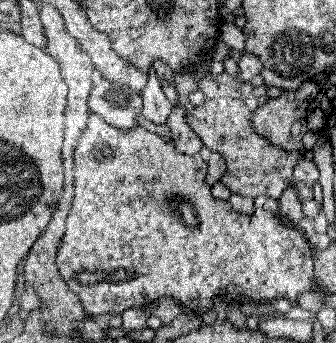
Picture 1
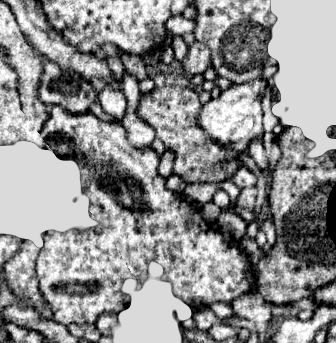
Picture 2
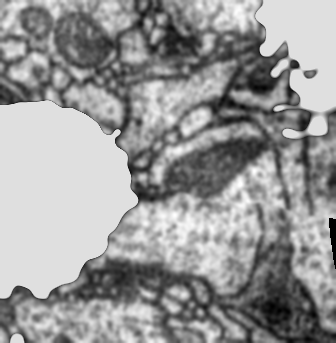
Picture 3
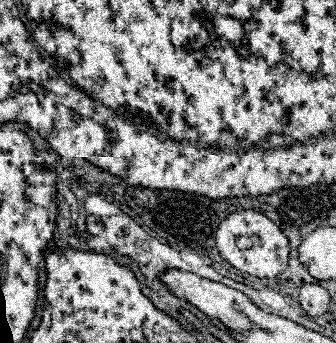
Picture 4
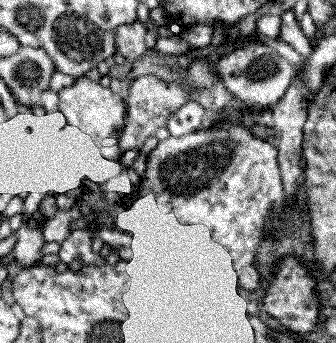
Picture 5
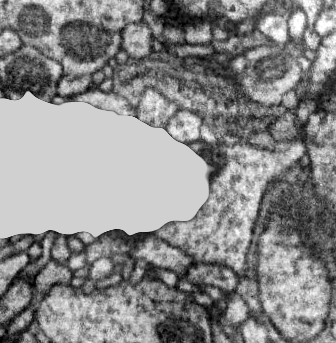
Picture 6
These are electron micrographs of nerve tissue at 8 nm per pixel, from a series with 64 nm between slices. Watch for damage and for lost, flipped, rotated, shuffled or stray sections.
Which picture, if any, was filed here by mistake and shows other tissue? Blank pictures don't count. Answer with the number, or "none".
4

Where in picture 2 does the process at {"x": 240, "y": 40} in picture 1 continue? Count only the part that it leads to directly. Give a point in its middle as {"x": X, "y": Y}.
{"x": 177, "y": 26}

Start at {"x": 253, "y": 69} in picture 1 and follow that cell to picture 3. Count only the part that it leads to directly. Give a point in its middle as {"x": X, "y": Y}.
{"x": 133, "y": 48}

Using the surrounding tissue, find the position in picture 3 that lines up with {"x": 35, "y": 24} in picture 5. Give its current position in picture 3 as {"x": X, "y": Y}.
{"x": 43, "y": 30}

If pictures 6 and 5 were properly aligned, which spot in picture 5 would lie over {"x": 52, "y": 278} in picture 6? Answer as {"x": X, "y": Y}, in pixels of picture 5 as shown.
{"x": 28, "y": 253}

